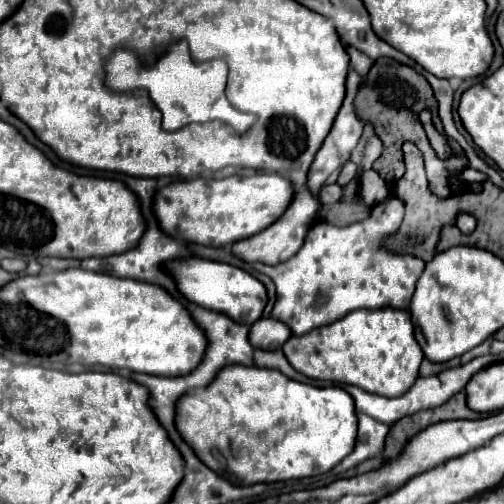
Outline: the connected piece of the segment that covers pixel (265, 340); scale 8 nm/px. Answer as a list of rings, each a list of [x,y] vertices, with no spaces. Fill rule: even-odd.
[[[274,317],[258,319],[250,327],[250,343],[256,349],[280,349],[292,335],[290,327]]]

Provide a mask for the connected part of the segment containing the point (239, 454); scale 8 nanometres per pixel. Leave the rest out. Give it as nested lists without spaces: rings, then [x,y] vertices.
[[[224,367],[224,371],[220,371],[220,375],[216,375],[216,379],[208,387],[196,389],[196,391],[192,391],[192,395],[184,395],[184,399],[180,399],[180,415],[176,415],[176,425],[178,425],[178,431],[184,435],[186,443],[192,443],[192,449],[196,451],[196,455],[200,455],[200,459],[204,459],[204,465],[208,465],[212,471],[216,471],[218,475],[226,477],[232,483],[242,481],[240,485],[254,485],[254,483],[274,483],[274,481],[286,481],[286,479],[304,479],[304,477],[314,477],[314,475],[330,471],[344,457],[348,457],[352,453],[352,449],[356,445],[358,417],[356,417],[352,397],[340,387],[314,387],[314,385],[298,383],[298,381],[288,379],[286,375],[282,375],[276,369]]]

